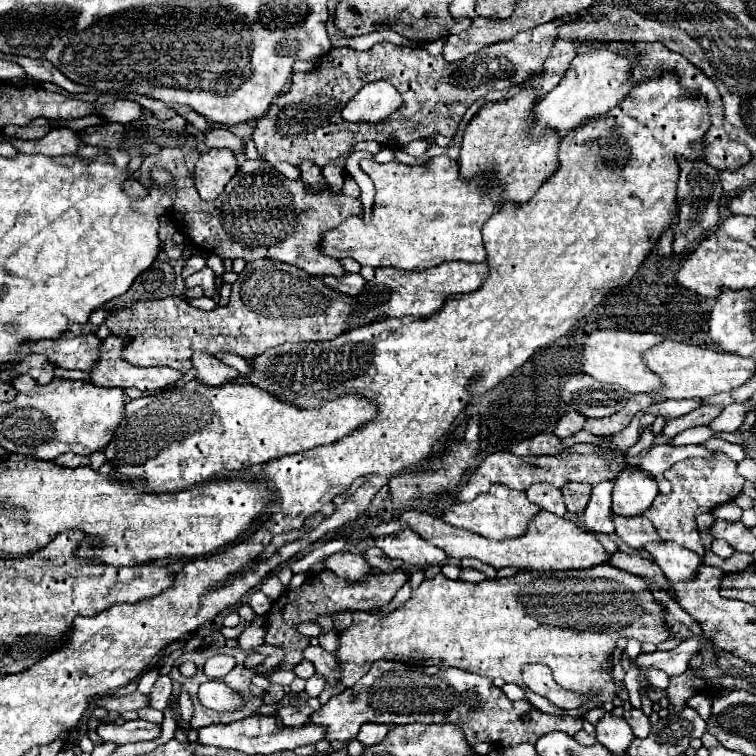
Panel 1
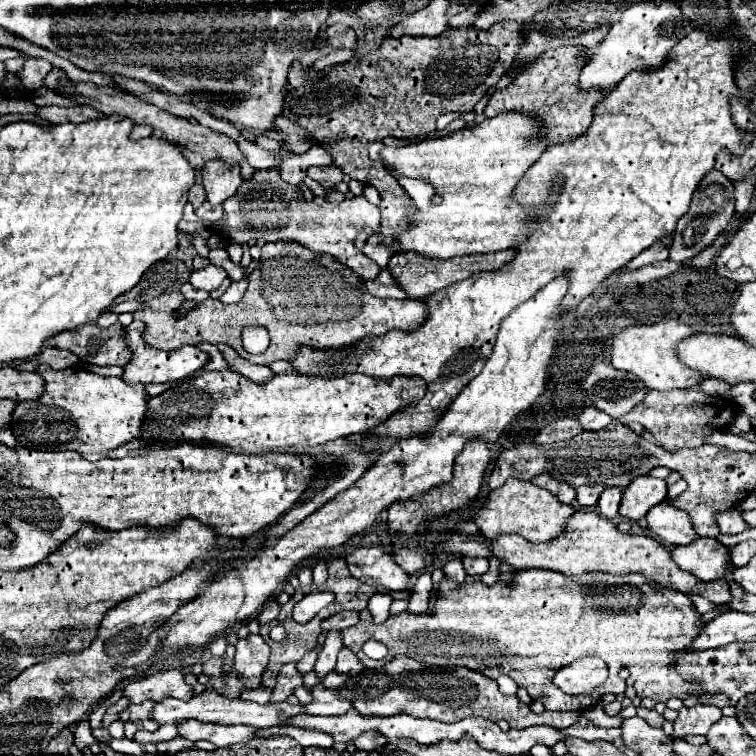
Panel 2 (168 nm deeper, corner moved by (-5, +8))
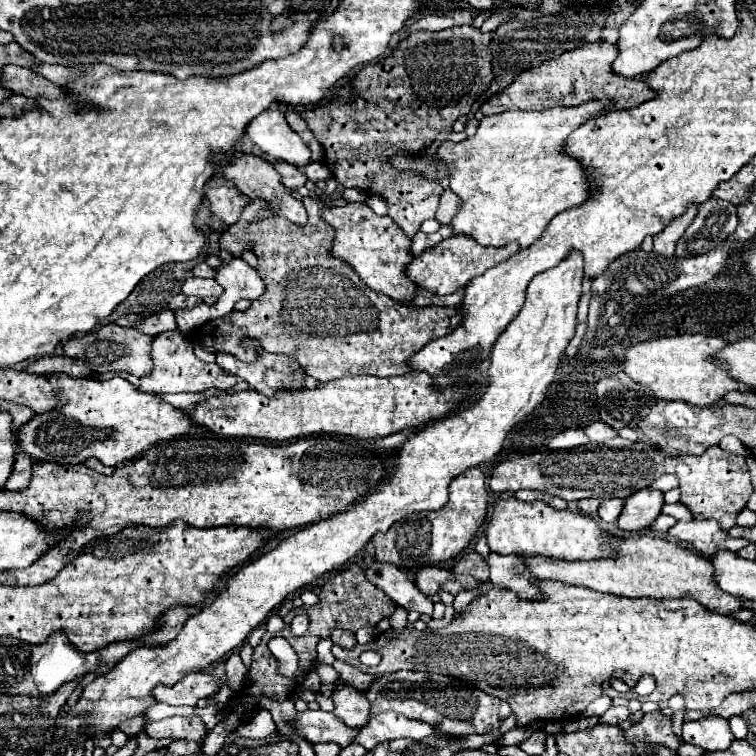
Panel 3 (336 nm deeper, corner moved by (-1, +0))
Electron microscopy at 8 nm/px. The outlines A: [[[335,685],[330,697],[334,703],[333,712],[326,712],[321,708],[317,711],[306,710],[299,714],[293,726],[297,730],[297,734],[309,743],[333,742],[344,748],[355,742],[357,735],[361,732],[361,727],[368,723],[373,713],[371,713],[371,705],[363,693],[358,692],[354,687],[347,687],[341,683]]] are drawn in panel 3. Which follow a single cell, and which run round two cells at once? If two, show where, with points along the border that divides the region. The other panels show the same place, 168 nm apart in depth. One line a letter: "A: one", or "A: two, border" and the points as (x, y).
A: two, border (333, 711), (348, 725), (360, 728)

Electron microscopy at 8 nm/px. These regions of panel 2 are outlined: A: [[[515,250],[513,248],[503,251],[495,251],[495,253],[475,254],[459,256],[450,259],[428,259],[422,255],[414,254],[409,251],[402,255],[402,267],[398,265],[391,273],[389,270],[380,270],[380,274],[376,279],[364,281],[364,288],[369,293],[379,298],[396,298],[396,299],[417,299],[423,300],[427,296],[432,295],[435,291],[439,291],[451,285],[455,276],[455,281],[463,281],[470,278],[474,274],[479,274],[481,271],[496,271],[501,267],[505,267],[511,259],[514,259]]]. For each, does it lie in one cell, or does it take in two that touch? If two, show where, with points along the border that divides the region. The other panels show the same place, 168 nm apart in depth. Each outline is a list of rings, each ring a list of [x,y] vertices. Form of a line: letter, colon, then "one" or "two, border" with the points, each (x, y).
A: two, border (392, 273), (395, 283), (408, 297)

